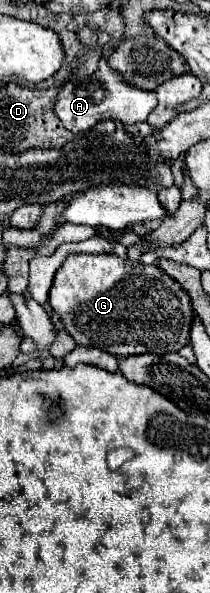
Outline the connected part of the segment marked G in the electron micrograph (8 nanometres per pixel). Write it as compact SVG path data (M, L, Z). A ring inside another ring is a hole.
M71 254L55 274L49 304L77 344L103 348L115 356L167 354L189 344L191 298L155 264L147 266L113 254Z

